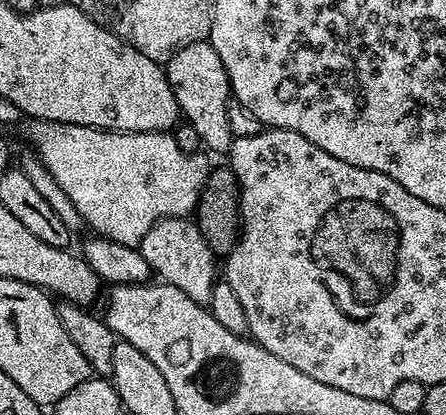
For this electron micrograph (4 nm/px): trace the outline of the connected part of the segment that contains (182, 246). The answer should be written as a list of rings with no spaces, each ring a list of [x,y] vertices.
[[[187,217],[163,218],[140,241],[139,250],[149,263],[152,272],[162,282],[177,287],[194,302],[202,305],[210,302],[212,289],[217,280],[215,274],[217,258],[208,247],[194,220]]]

